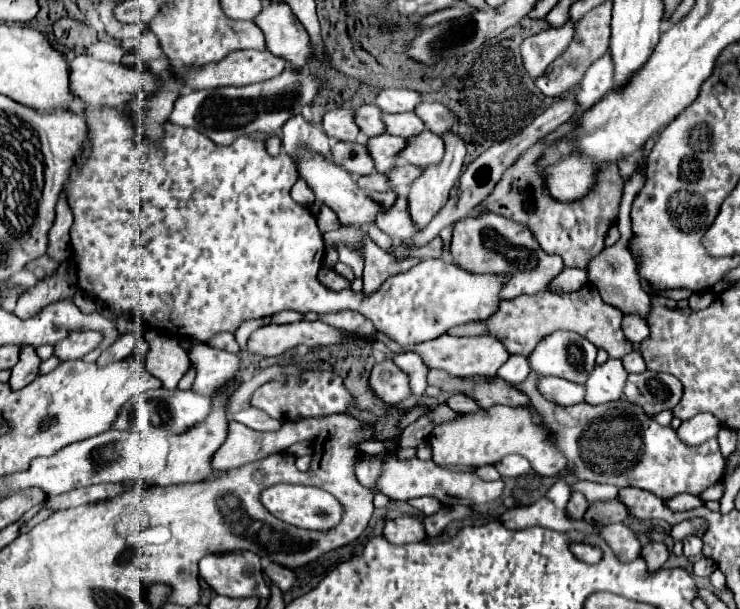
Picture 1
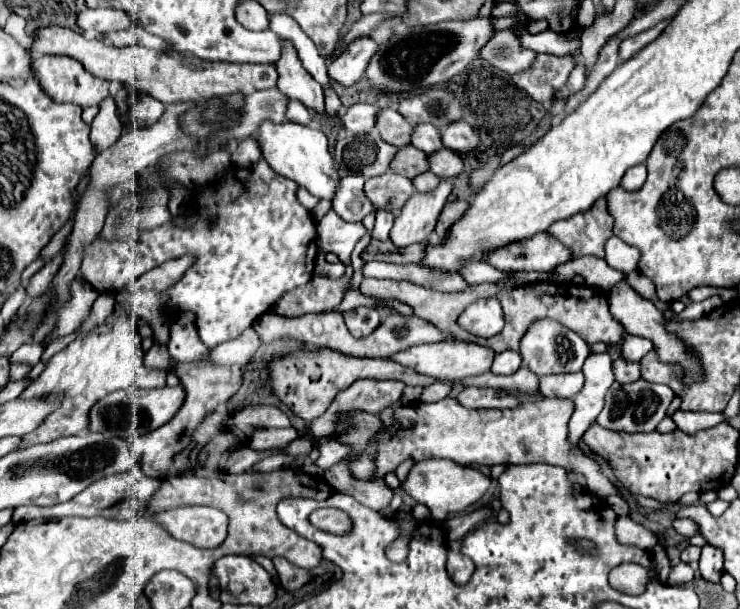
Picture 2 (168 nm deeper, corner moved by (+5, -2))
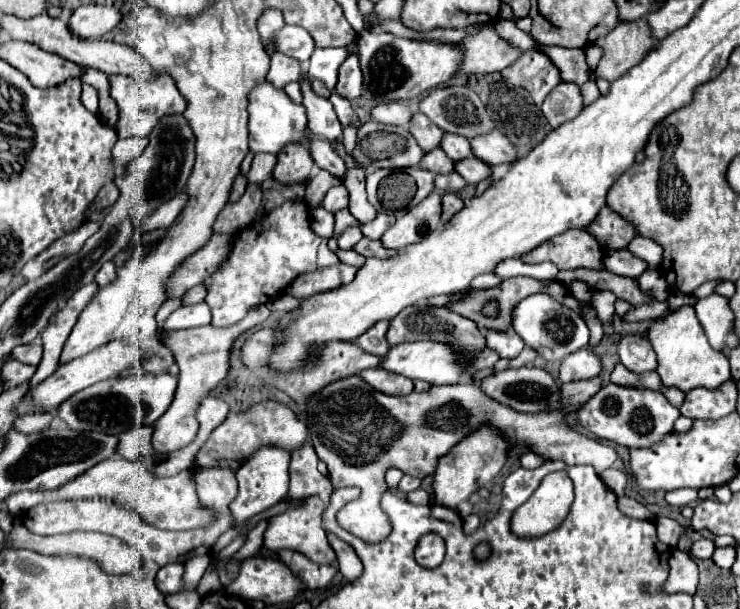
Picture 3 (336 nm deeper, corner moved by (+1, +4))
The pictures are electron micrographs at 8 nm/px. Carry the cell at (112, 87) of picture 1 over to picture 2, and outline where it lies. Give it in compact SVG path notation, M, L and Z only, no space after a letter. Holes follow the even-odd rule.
M41 56L33 62L33 72L39 78L39 84L43 86L43 90L55 102L75 102L75 104L87 108L87 106L99 106L107 96L111 96L109 94L111 82L93 76L91 72L87 72L81 66L81 62L77 62L75 58L69 58L69 56Z

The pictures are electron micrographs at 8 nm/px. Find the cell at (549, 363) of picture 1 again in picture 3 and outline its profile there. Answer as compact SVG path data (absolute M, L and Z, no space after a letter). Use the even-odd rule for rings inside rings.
M537 292L537 294L523 298L513 308L511 328L525 340L527 346L535 348L549 362L563 360L565 356L585 348L589 342L589 328L587 328L585 320L577 312L573 312L571 308L557 302L547 292Z

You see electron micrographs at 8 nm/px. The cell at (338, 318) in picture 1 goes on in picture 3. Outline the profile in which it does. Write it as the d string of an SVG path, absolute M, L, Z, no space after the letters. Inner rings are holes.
M381 320L373 328L369 328L369 332L365 332L365 336L361 336L361 340L355 340L355 342L365 352L375 354L375 356L383 356L389 350L389 342L385 338L387 328L389 328L389 320Z

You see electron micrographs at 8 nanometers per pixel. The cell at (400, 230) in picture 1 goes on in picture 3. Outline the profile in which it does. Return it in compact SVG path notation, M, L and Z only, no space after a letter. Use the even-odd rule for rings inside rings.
M379 212L375 220L371 220L371 222L367 222L367 224L361 226L361 232L363 232L363 236L367 236L367 238L371 238L371 240L379 240L379 238L383 236L383 232L385 232L391 224L395 224L395 220L397 220L395 214Z

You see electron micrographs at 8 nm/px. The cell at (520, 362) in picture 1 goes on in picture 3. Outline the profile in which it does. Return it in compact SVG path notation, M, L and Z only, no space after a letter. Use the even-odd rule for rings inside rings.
M485 330L485 338L487 338L487 346L493 352L497 352L501 358L515 358L525 346L521 336L517 336L513 330L507 330L507 332Z

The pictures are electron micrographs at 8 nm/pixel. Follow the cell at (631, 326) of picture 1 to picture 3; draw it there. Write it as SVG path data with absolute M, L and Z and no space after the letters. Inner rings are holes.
M623 336L619 342L621 364L631 372L657 370L657 356L653 346L643 336Z

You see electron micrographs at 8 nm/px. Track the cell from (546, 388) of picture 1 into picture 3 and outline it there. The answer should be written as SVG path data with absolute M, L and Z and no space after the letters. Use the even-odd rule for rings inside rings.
M583 348L581 352L573 352L573 356L567 356L561 362L559 380L561 382L573 382L573 380L589 380L601 372L601 358L593 354L591 350Z

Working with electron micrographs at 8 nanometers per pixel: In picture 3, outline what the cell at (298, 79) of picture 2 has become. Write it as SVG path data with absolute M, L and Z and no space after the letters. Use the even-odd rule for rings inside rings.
M303 76L303 88L301 90L303 90L303 106L307 110L307 120L309 120L307 122L309 132L323 136L329 142L339 142L343 126L341 126L341 122L333 110L333 104L327 98L317 96L311 90L311 84L305 82L305 76Z

